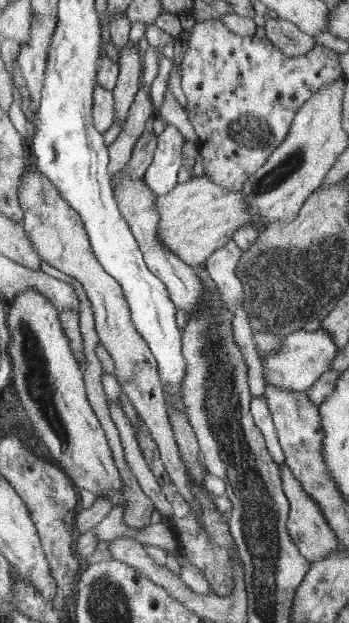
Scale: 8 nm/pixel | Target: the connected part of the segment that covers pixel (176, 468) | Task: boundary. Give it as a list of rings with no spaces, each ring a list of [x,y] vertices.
[[[33,159],[29,160],[22,173],[18,198],[23,213],[24,231],[32,241],[32,247],[38,257],[56,270],[64,272],[66,276],[80,282],[84,288],[84,293],[93,308],[95,331],[101,346],[114,362],[114,376],[121,390],[127,394],[138,416],[151,432],[159,450],[159,457],[174,486],[193,508],[194,513],[199,515],[201,506],[192,495],[185,464],[178,452],[176,438],[166,413],[166,402],[157,362],[151,354],[147,341],[143,339],[131,319],[131,308],[124,296],[122,286],[103,269],[95,256],[90,237],[87,235],[79,213],[61,196],[56,185],[43,172],[40,172]]]

